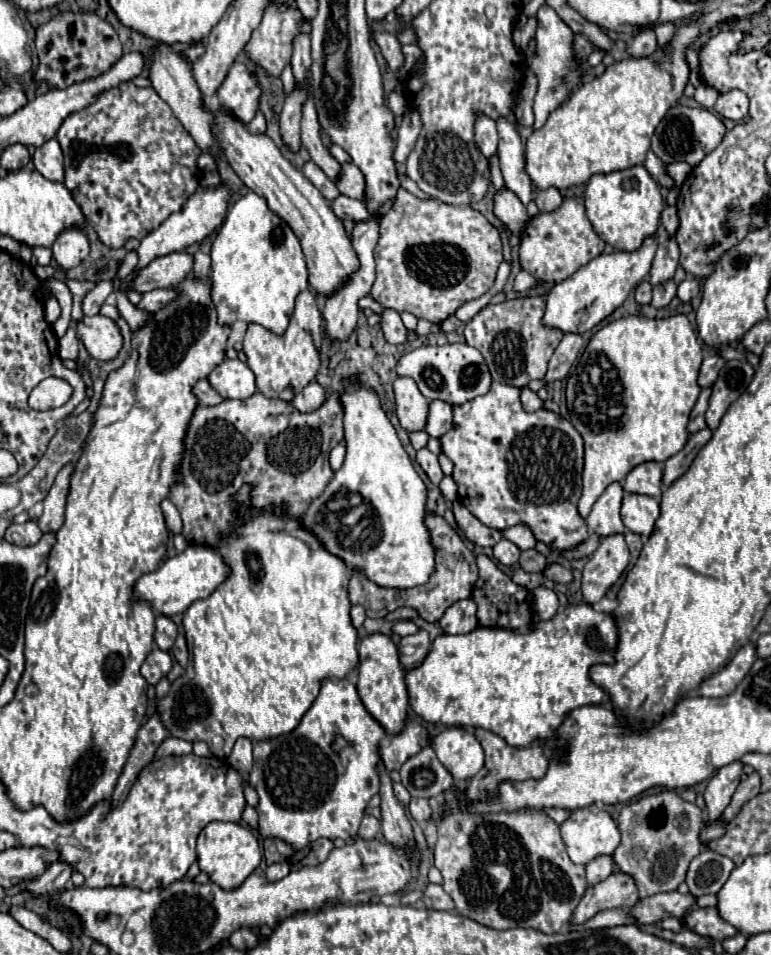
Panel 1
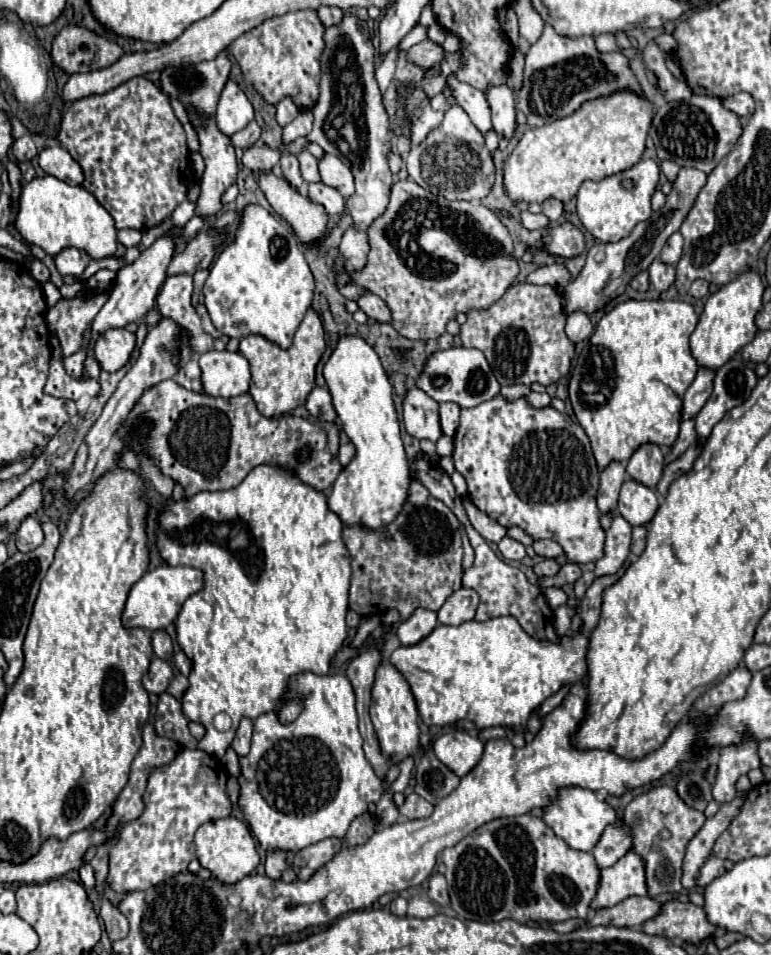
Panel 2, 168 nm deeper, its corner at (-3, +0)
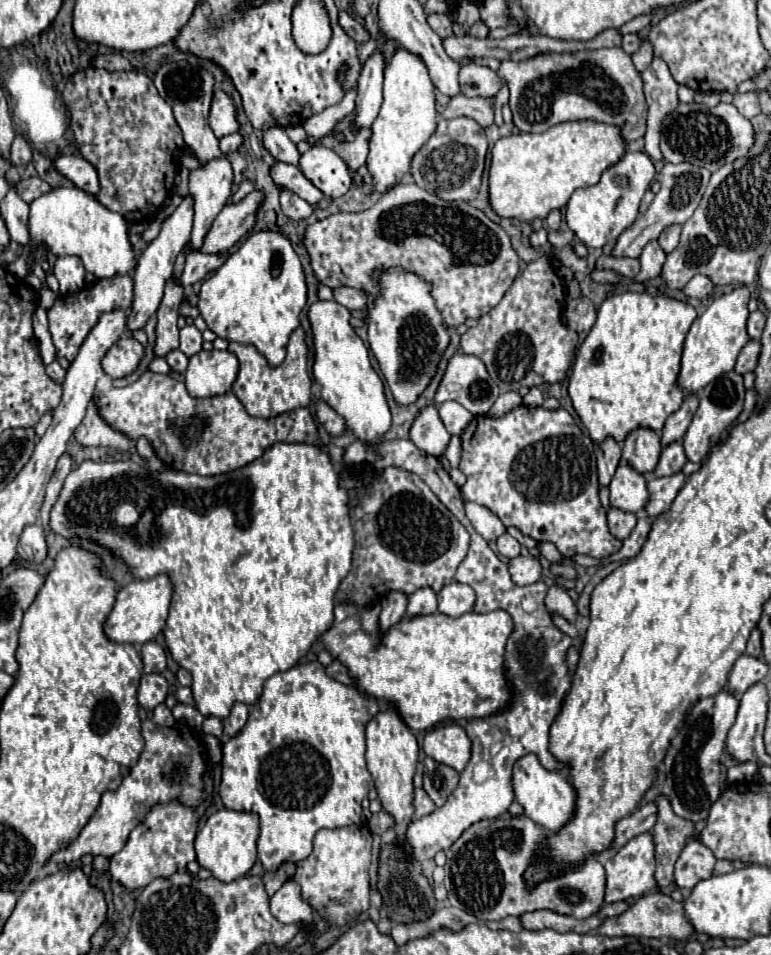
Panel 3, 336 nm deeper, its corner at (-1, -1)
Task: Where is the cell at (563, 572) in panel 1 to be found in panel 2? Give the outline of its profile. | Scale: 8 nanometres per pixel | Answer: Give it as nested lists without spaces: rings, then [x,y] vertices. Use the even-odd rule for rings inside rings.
[[[543,559],[543,561],[539,561],[539,563],[533,565],[535,575],[545,575],[545,577],[557,575],[559,569],[561,569],[561,563],[557,563],[555,559]]]

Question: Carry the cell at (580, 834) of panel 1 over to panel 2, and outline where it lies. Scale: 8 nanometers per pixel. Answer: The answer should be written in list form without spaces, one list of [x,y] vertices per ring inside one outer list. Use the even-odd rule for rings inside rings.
[[[569,787],[569,789],[559,791],[559,799],[555,803],[551,803],[549,807],[545,807],[543,819],[555,831],[555,835],[561,837],[567,843],[567,847],[571,847],[575,851],[591,851],[597,845],[597,841],[601,839],[603,831],[609,825],[617,823],[615,809],[609,803],[599,801],[593,791],[581,789],[581,787]]]

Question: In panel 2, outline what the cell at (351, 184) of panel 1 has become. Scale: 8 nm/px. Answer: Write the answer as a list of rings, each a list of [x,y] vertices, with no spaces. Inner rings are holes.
[[[325,155],[319,161],[319,173],[321,181],[329,187],[335,187],[341,191],[341,195],[351,197],[355,193],[355,183],[353,183],[353,173],[351,169],[335,155]]]

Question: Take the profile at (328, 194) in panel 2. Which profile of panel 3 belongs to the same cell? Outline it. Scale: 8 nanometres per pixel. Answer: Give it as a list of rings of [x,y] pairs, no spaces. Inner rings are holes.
[[[275,162],[273,168],[269,170],[273,184],[279,190],[289,190],[293,194],[297,194],[299,198],[307,200],[311,206],[317,206],[323,198],[323,192],[319,188],[315,188],[297,166],[285,164],[285,162]]]

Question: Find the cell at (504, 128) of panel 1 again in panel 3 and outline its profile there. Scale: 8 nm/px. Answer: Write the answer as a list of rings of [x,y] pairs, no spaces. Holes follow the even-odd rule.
[[[471,58],[467,64],[459,68],[459,86],[465,96],[495,96],[501,88],[501,80],[497,72],[487,66],[481,66]]]

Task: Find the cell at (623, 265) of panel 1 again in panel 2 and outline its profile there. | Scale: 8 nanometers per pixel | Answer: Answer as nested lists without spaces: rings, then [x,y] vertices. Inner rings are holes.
[[[683,167],[673,183],[673,191],[671,195],[667,195],[667,203],[661,211],[653,213],[649,221],[639,223],[631,235],[627,239],[621,239],[617,243],[595,243],[589,251],[587,251],[587,263],[581,269],[579,277],[575,277],[565,289],[563,289],[563,311],[565,313],[575,313],[575,311],[583,311],[585,315],[591,315],[599,309],[603,309],[611,299],[619,297],[621,293],[625,293],[629,281],[641,273],[647,271],[649,265],[659,259],[659,253],[663,249],[663,245],[667,243],[669,235],[673,235],[679,225],[683,223],[687,211],[693,207],[697,193],[701,191],[701,187],[705,185],[707,175],[695,167]]]

